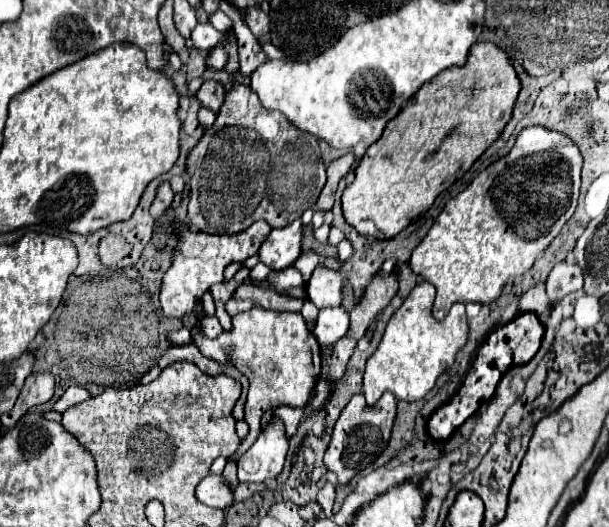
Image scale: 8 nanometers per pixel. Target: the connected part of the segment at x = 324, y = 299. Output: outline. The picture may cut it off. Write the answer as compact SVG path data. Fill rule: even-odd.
M322 264L316 266L306 290L284 290L284 296L307 296L319 309L340 306L344 296L344 278L338 270L330 270Z

